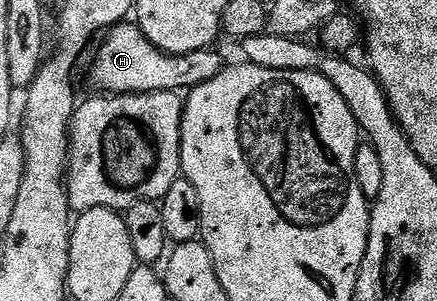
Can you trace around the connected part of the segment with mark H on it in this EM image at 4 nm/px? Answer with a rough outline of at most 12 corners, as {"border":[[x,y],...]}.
{"border":[[134,21],[109,28],[95,92],[189,93],[224,66],[214,47],[169,55]]}

